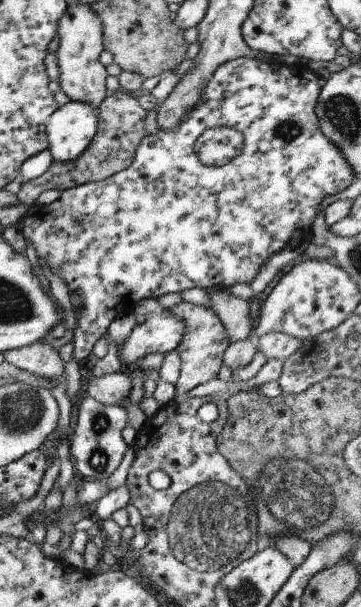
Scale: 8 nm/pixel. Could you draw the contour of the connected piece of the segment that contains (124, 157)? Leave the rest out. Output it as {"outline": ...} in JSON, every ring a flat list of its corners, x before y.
{"outline":[[120,90,105,97,96,109,97,130,85,150,65,166,62,162,52,161,39,176,20,183,20,189,16,193,18,202,29,206,35,203,37,196,44,190,70,189,83,183,109,178,112,174,126,169,132,161,139,142,147,135,143,127,146,112,137,103,135,95]]}

